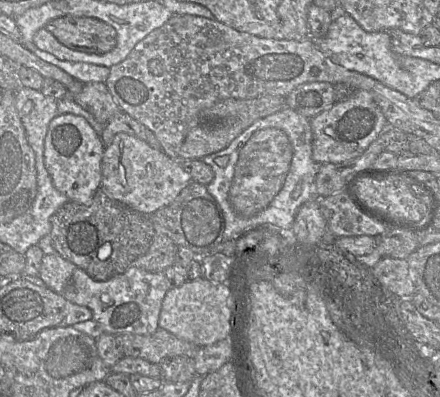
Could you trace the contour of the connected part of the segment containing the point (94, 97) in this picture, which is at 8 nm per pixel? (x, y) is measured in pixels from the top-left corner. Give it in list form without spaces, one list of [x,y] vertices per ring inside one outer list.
[[[85,83],[75,101],[102,125],[107,124],[120,111],[105,83]]]

